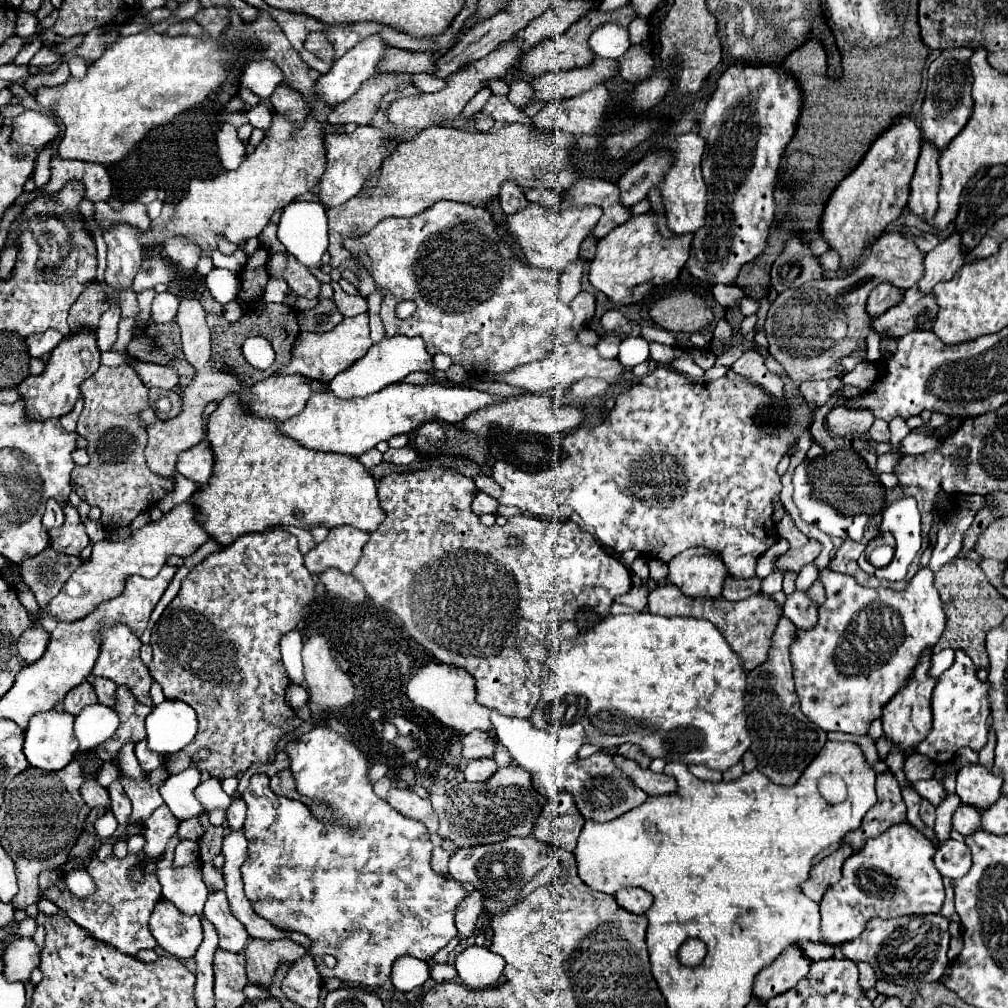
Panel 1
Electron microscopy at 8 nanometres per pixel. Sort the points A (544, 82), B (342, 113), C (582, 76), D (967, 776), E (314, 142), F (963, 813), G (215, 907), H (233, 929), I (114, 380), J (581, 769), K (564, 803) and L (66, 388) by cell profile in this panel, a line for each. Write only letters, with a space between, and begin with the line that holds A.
A C
B
D
E
F
G H
I
J
K
L

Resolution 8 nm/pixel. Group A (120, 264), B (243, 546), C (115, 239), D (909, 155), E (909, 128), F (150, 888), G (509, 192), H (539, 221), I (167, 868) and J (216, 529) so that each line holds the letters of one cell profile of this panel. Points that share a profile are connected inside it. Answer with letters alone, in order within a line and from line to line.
A C
B
D E
F
G
H
I
J

